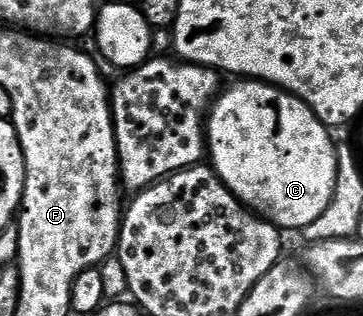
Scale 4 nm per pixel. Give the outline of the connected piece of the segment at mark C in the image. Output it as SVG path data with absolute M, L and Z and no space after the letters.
M235 81L232 83L235 84L228 91L226 88L212 103L205 120L205 138L210 166L218 175L219 180L243 202L244 207L254 211L268 223L274 223L280 229L288 227L289 230L295 232L305 225L313 225L313 221L317 221L317 217L321 217L321 213L325 213L325 209L329 209L329 201L333 201L333 189L337 185L337 143L331 140L332 132L317 118L313 109L309 109L309 105L305 105L305 101L301 101L297 96L290 95L289 92L283 91L279 87L258 81Z

